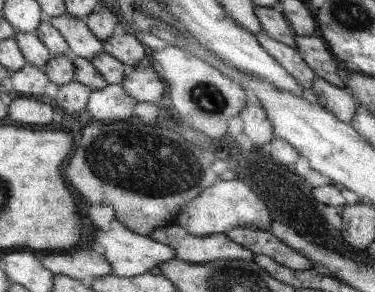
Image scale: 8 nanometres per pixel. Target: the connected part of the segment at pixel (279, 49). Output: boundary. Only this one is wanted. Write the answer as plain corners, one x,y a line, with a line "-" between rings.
266,31
257,36
257,41
299,85
302,85
304,89
312,89
316,73
305,63
305,60
299,55
295,47
271,39

